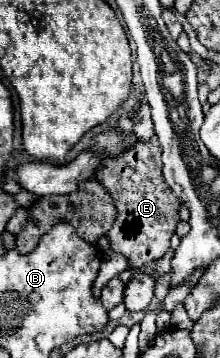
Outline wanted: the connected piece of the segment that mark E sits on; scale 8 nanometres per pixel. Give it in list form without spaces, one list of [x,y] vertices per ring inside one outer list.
[[[156,136],[150,142],[138,140],[132,148],[128,148],[122,156],[104,160],[96,172],[96,180],[112,194],[116,206],[116,218],[112,230],[108,232],[110,248],[122,256],[126,256],[132,268],[140,268],[148,262],[162,258],[170,250],[170,236],[176,230],[180,220],[178,206],[180,200],[172,194],[170,186],[164,182],[162,176],[162,162],[160,162],[160,144]]]

